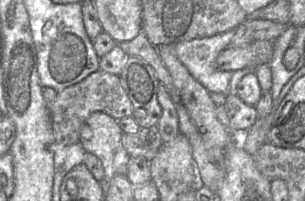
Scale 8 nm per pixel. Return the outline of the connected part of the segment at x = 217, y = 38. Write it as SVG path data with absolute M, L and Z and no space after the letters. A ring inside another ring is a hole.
M235 29L210 37L178 42L174 45L179 61L210 93L227 95L229 92L234 71L219 70L216 59L230 46L234 34Z

